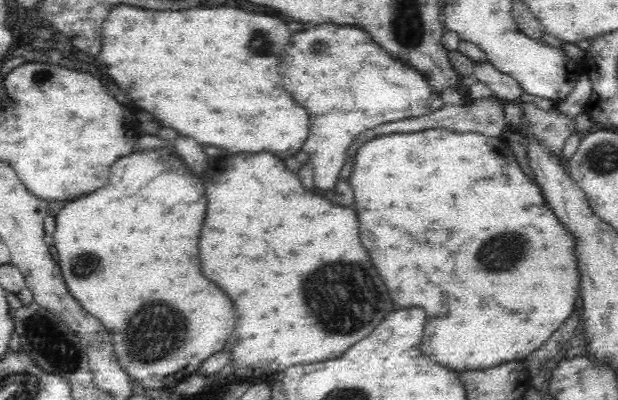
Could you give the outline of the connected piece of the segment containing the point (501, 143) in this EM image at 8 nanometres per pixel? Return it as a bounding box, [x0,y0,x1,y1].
[351,128,581,370]

